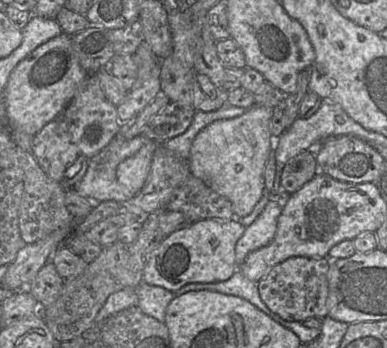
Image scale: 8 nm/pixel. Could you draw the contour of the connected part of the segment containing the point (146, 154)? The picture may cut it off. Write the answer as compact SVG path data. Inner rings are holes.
M148 140L133 156L123 160L116 169L117 181L133 195L144 187L158 143Z

